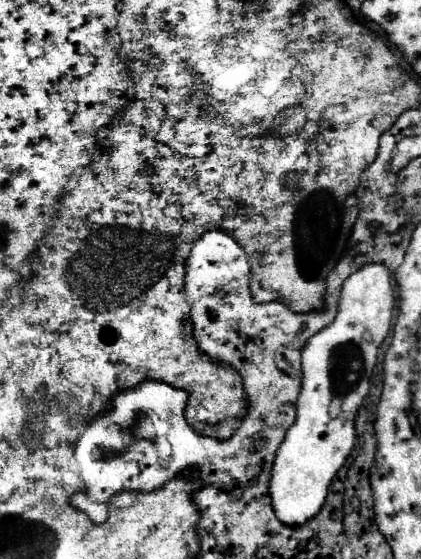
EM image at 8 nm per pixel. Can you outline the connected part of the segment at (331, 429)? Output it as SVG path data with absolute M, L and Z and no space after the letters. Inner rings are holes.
M382 263L364 265L344 281L334 323L308 339L302 351L302 391L296 403L296 421L276 453L270 477L272 509L280 523L298 527L322 509L334 475L354 447L354 415L368 395L376 351L390 329L392 309L390 271ZM334 399L340 401L338 417L330 413Z

